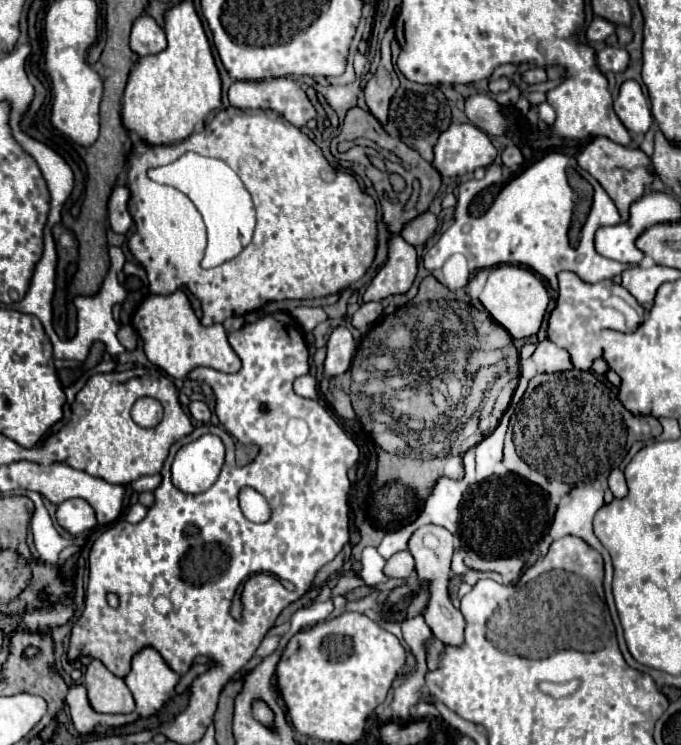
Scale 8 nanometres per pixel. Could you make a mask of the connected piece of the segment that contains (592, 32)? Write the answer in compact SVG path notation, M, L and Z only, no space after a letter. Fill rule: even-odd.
M596 17L588 29L588 41L604 41L608 35L612 35L616 31L616 25L610 23L608 19Z

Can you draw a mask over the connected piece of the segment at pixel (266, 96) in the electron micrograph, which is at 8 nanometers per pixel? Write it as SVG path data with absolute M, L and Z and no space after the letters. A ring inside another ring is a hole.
M266 79L266 81L236 81L228 91L230 105L238 109L270 109L286 117L296 127L306 125L310 119L316 117L316 109L306 97L306 93L300 89L300 85L292 79Z

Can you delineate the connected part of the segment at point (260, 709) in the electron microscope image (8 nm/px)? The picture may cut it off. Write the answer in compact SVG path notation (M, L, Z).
M262 701L254 703L254 717L256 717L260 723L264 723L264 725L272 725L272 719L274 719L272 711L270 711L268 705L262 703Z

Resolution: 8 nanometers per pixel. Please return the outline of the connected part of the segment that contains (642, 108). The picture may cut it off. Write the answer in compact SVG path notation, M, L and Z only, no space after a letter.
M626 81L620 87L620 95L614 101L614 111L624 127L632 133L646 133L652 125L650 103L642 93L642 87L636 81Z

